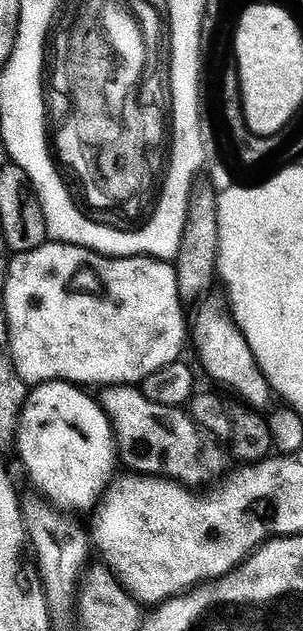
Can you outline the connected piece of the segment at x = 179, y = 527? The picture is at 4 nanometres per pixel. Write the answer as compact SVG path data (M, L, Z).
M124 472L121 478L113 477L95 507L96 515L92 518L92 526L90 525L90 542L95 553L96 550L100 553L99 561L112 571L116 581L137 603L160 604L165 599L179 595L185 588L199 583L196 581L226 575L244 562L240 550L220 550L220 554L216 554L216 538L212 538L208 530L196 530L196 522L192 522L192 518L200 518L200 526L204 526L204 522L212 526L212 502L200 502L200 506L196 506L200 494L195 498L188 498L188 492L180 494L179 481L158 476L154 482L144 482L146 477L146 474L135 472Z

